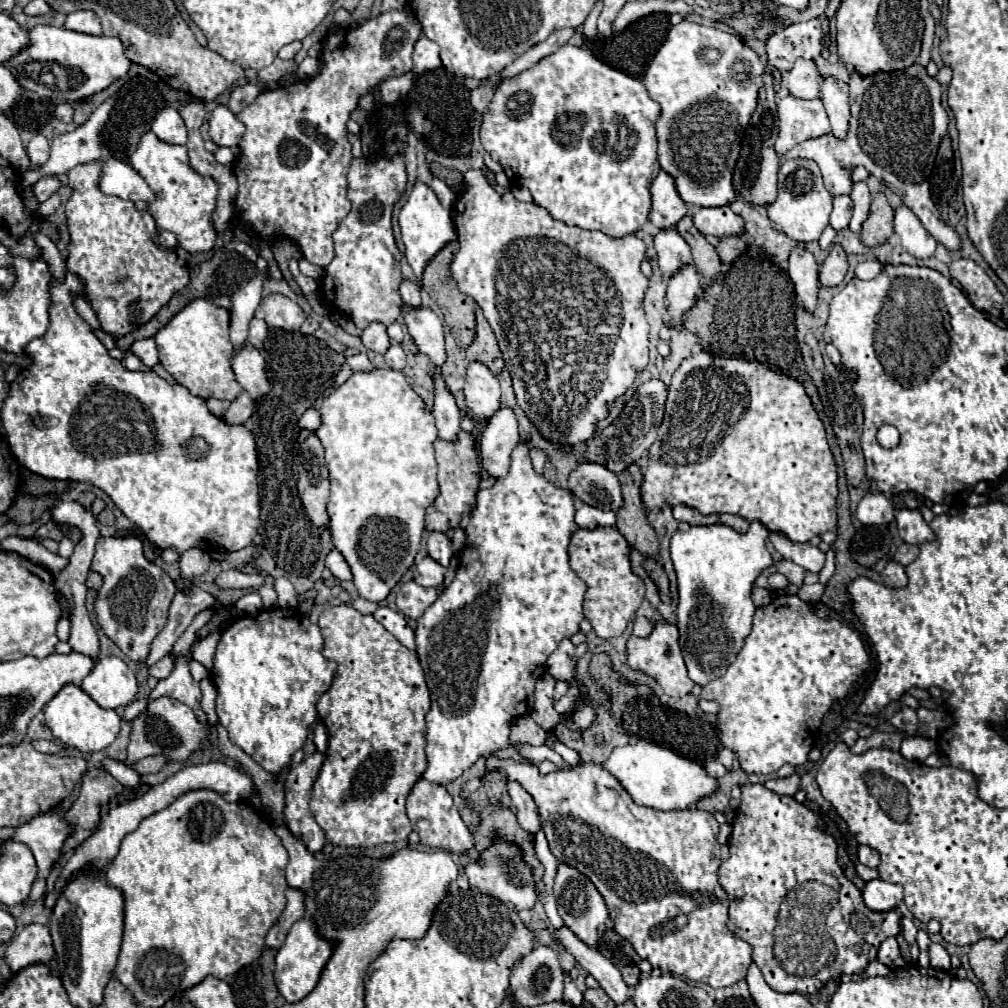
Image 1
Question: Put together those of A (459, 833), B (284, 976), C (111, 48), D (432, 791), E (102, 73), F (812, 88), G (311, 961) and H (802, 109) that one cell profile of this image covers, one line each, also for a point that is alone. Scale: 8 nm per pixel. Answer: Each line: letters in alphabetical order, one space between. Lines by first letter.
A D
B G
C E
F
H

